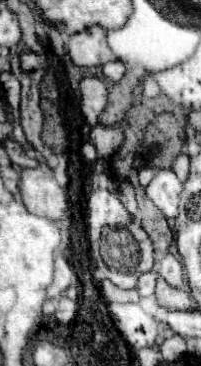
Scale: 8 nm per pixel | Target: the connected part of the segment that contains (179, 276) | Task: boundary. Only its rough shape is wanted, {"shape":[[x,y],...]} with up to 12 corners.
{"shape":[[167,253],[157,263],[159,275],[171,287],[183,287],[183,267]]}

